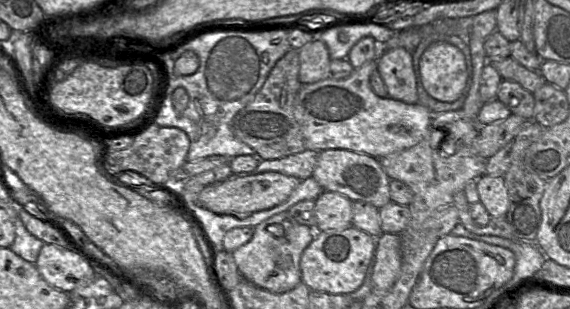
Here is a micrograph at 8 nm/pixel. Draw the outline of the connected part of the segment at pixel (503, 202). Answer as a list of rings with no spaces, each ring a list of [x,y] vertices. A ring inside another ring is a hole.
[[[482,175],[477,179],[480,201],[491,217],[506,217],[509,194],[504,176]]]

